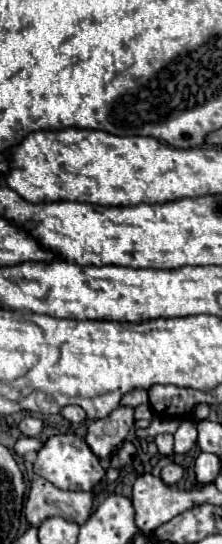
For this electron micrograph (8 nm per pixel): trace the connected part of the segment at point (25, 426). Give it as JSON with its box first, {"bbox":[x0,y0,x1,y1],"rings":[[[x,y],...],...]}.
{"bbox":[19,416,43,436],"rings":[[[25,416],[19,422],[19,430],[25,436],[39,436],[41,430],[43,430],[43,420],[41,418],[35,418],[35,416]]]}

